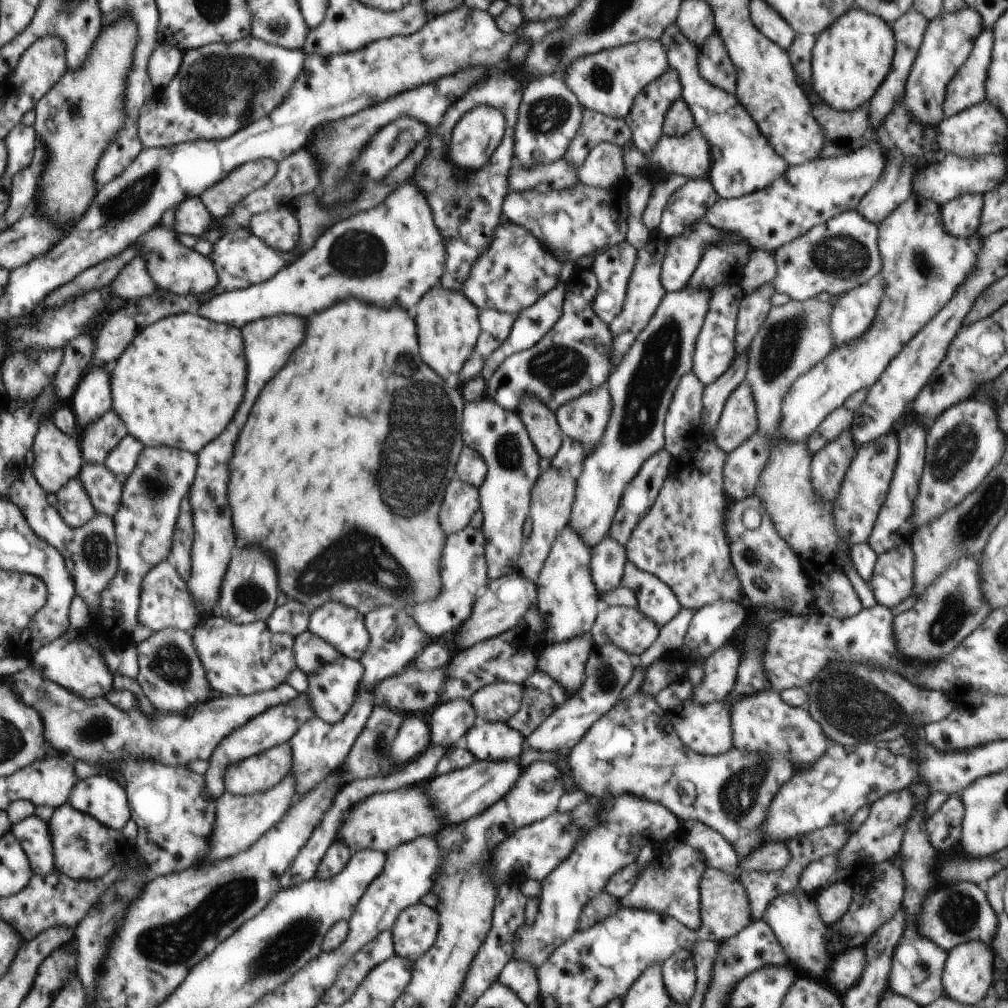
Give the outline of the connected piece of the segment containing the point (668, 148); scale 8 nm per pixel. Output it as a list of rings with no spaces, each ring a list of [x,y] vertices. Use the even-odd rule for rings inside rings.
[[[696,126],[686,134],[678,136],[662,135],[661,139],[654,145],[654,148],[645,154],[647,162],[651,163],[650,168],[654,168],[652,164],[657,164],[660,170],[666,174],[685,176],[689,179],[708,179],[710,170],[710,152],[709,144]]]

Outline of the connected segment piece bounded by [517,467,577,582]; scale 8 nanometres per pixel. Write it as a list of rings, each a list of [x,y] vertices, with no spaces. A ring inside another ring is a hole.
[[[550,467],[538,477],[531,490],[531,509],[529,516],[532,519],[532,531],[522,547],[518,562],[518,570],[528,580],[538,580],[545,560],[550,554],[553,542],[559,537],[562,529],[569,524],[571,508],[575,499],[577,478],[572,471],[558,471]]]

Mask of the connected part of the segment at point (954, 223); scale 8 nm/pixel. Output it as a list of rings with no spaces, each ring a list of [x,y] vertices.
[[[964,194],[942,206],[942,222],[950,236],[966,238],[974,236],[980,224],[982,214],[982,196]]]

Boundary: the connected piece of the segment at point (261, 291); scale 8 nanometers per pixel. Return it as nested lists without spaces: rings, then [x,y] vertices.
[[[408,182],[396,187],[378,206],[326,229],[312,248],[266,282],[220,292],[210,298],[210,304],[200,304],[198,314],[242,328],[278,314],[308,318],[330,308],[334,302],[346,300],[348,294],[378,308],[396,306],[410,310],[426,292],[441,284],[446,259],[445,240],[434,222],[430,205],[416,184]]]

